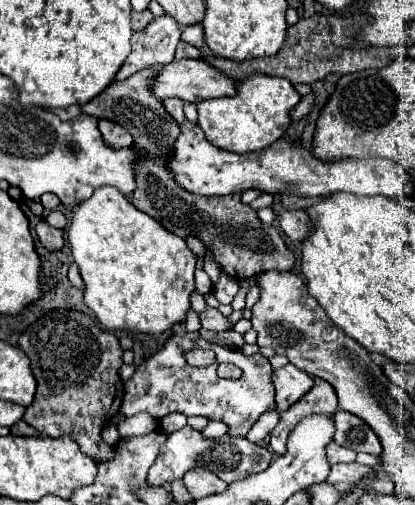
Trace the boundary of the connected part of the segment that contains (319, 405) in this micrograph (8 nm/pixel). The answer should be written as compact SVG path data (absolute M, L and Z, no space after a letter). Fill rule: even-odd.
M316 379L316 385L312 391L308 391L298 403L294 403L288 411L284 411L280 417L280 423L276 425L276 429L270 433L270 447L278 453L284 455L286 453L286 439L290 435L290 431L294 431L294 427L310 415L334 415L338 411L338 399L336 399L336 391L334 387L330 387L330 383L326 383L324 379Z

